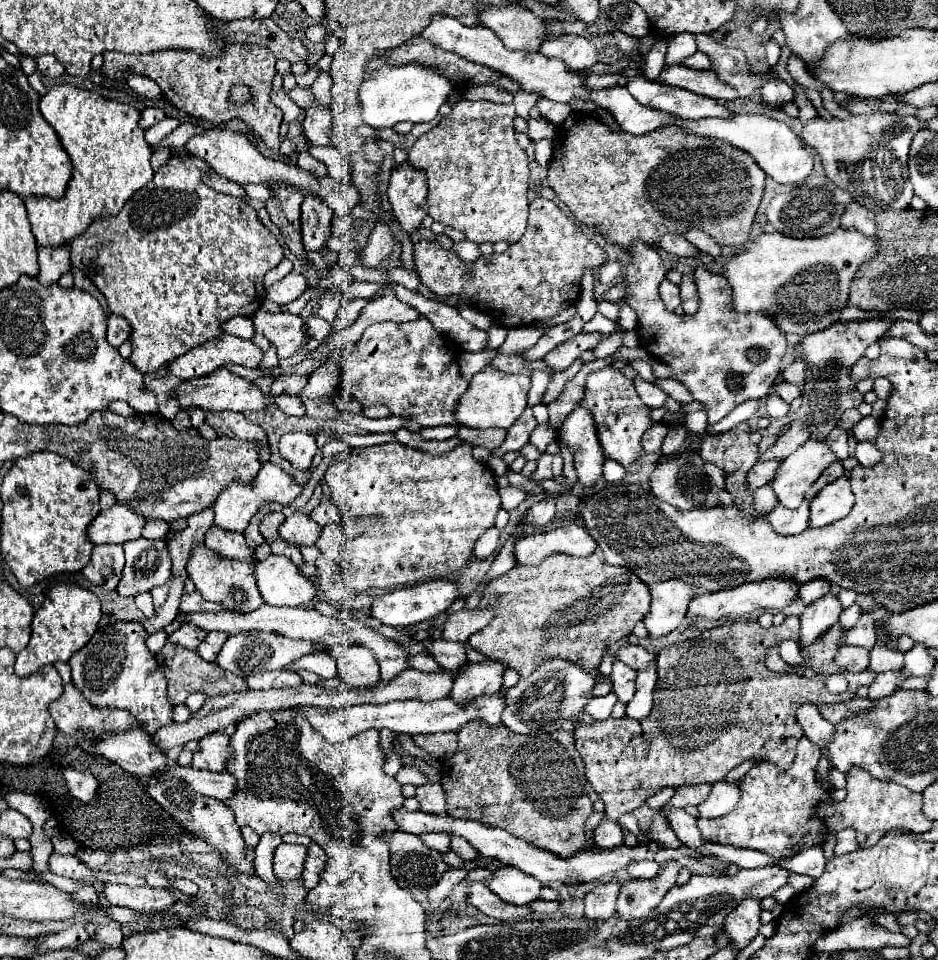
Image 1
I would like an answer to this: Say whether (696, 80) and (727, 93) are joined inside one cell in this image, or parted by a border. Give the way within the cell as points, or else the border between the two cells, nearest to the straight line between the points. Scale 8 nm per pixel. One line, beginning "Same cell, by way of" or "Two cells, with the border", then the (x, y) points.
Same cell, by way of (712, 87)

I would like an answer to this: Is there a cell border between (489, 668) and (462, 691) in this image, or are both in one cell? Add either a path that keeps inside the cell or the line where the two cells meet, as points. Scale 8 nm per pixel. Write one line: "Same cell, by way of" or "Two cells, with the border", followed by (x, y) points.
Same cell, by way of (462, 690)

